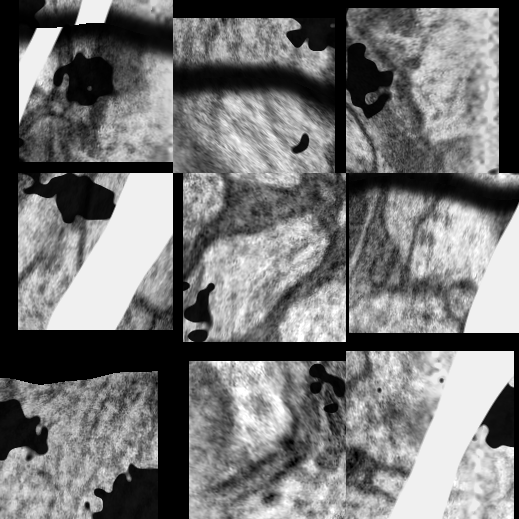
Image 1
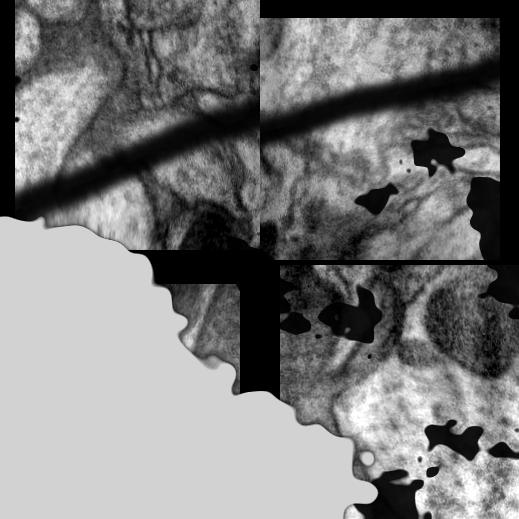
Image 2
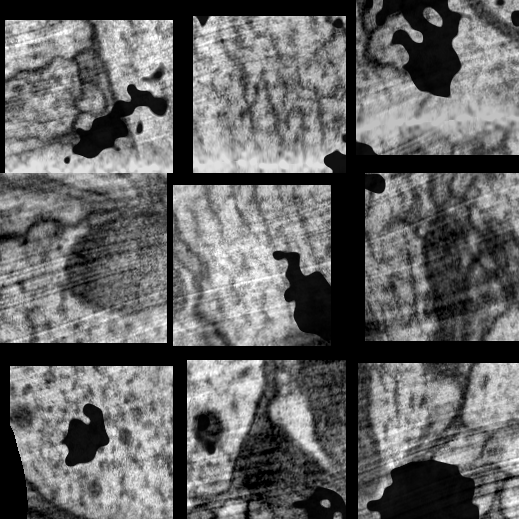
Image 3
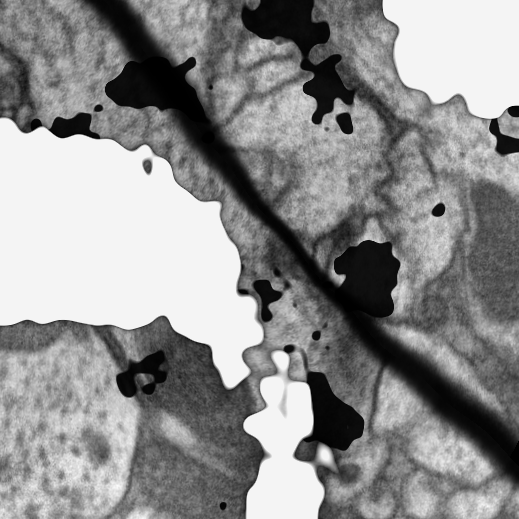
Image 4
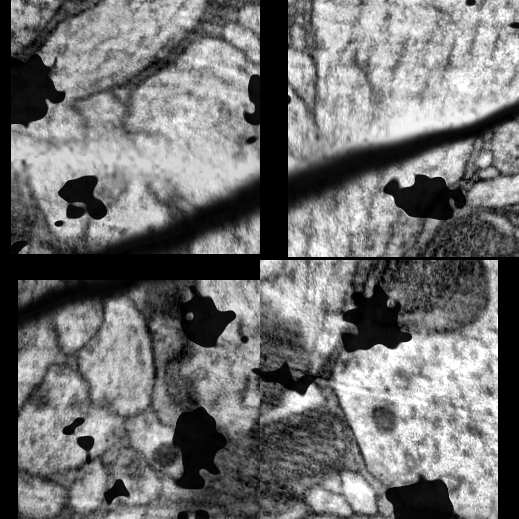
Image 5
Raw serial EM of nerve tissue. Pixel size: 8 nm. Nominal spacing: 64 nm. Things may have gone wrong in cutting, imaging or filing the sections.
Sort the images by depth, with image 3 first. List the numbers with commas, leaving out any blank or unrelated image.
3, 5, 4, 1, 2

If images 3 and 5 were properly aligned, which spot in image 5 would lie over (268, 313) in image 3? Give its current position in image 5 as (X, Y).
(300, 319)

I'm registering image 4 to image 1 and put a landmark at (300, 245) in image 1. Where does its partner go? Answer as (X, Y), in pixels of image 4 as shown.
(380, 55)

